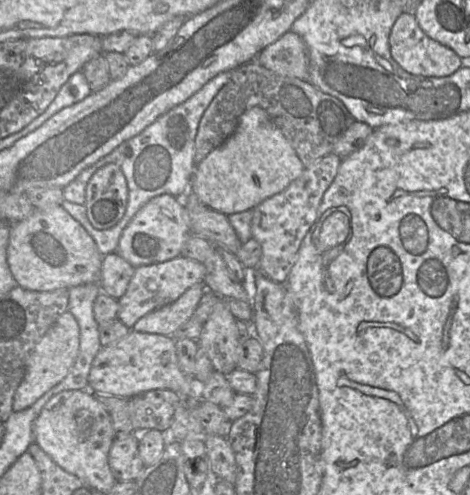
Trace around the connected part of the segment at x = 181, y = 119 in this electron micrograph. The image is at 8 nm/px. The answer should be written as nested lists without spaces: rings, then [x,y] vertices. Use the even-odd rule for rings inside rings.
[[[231,71],[218,73],[185,102],[164,113],[140,134],[123,142],[110,154],[85,168],[73,181],[63,188],[65,198],[62,202],[63,208],[85,228],[96,242],[102,255],[107,255],[117,250],[123,230],[150,199],[162,194],[170,194],[182,199],[184,195],[189,194],[190,183],[196,168],[194,163],[195,139],[200,120],[217,93],[229,81],[231,75]],[[126,149],[131,150],[130,156],[127,156]],[[109,163],[120,166],[126,178],[129,192],[128,203],[124,216],[115,226],[99,230],[91,225],[87,217],[85,206],[86,186],[92,175]]]

